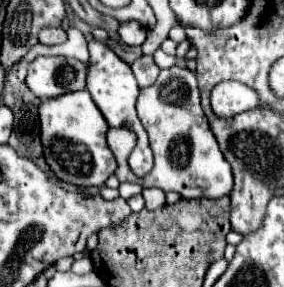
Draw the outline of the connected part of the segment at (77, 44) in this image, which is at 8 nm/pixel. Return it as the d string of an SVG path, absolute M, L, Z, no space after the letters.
M71 28L69 36L67 36L67 42L63 42L63 44L59 44L59 46L43 46L43 44L35 44L23 60L31 62L31 60L35 60L39 54L49 54L49 56L73 56L73 58L83 60L85 64L89 62L87 40L85 40L85 36L83 36L77 28Z

